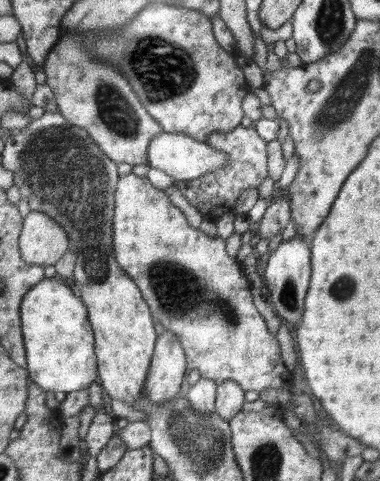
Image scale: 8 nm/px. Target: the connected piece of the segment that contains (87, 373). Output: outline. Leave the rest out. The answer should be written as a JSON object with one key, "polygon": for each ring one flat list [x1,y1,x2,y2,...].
{"polygon":[[43,277,23,296,20,319,26,348,26,370,36,386,45,393,69,394,88,390,93,381,98,380,94,332,88,310,70,282]]}

